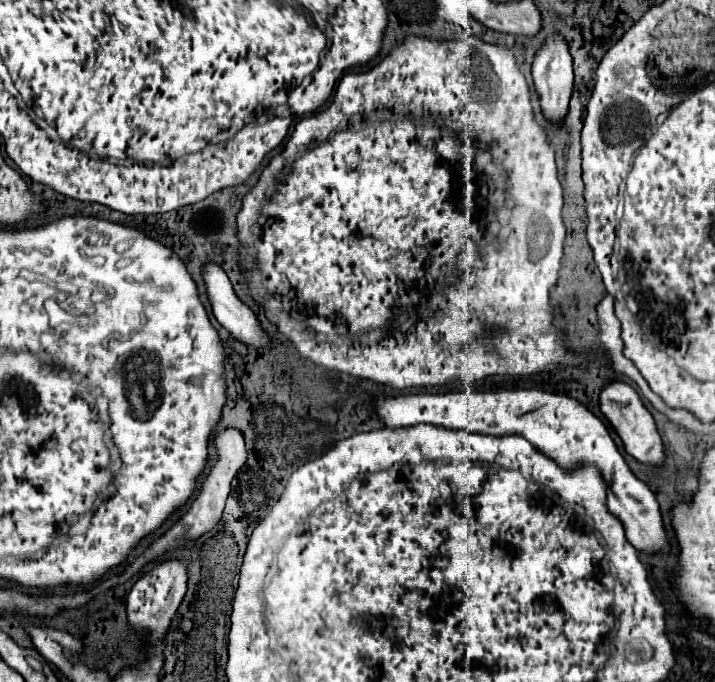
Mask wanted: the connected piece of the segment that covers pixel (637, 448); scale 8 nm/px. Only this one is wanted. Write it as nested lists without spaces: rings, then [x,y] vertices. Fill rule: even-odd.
[[[626,383],[606,385],[600,393],[600,409],[606,415],[606,419],[612,423],[612,427],[616,429],[628,455],[632,455],[634,459],[638,459],[644,465],[654,465],[654,467],[664,465],[666,455],[664,455],[664,445],[662,445],[660,435],[658,435],[656,423],[654,423],[650,411],[644,407],[638,393],[630,385],[626,385]]]

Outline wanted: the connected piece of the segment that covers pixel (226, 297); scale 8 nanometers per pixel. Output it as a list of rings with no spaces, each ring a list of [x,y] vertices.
[[[208,261],[204,263],[202,279],[218,323],[246,345],[256,345],[256,347],[268,345],[270,337],[260,329],[254,311],[236,297],[224,269],[218,263]]]

